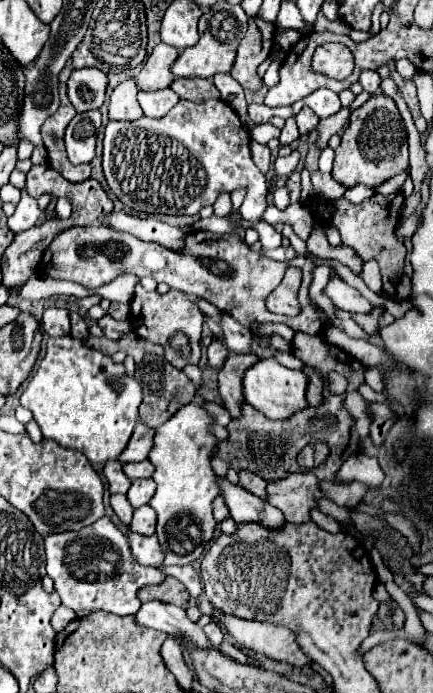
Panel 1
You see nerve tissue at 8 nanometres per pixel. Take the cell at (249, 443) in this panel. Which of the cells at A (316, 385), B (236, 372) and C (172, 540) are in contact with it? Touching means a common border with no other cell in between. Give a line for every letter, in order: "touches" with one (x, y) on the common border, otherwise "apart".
A: touches (321, 399)
B: touches (239, 411)
C: touches (211, 457)

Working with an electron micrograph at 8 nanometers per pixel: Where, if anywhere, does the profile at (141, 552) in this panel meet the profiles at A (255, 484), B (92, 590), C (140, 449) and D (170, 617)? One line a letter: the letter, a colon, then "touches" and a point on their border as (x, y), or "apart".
A: apart
B: touches (135, 559)
C: apart
D: apart

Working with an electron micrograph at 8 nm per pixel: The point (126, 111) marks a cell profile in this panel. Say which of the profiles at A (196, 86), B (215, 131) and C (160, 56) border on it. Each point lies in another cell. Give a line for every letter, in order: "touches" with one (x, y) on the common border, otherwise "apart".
A: apart
B: touches (126, 120)
C: touches (136, 83)

